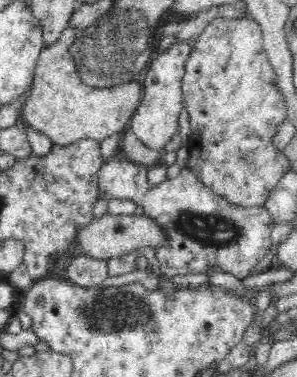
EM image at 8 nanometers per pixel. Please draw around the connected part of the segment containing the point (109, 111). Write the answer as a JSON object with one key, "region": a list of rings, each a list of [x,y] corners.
{"region":[[[72,27],[63,30],[63,36],[51,48],[45,48],[37,60],[33,86],[29,98],[21,108],[23,124],[45,134],[53,144],[67,146],[75,141],[104,141],[114,135],[122,135],[129,129],[128,121],[142,99],[141,79],[127,80],[111,88],[89,88],[82,81],[73,59],[71,48],[79,30]]]}

